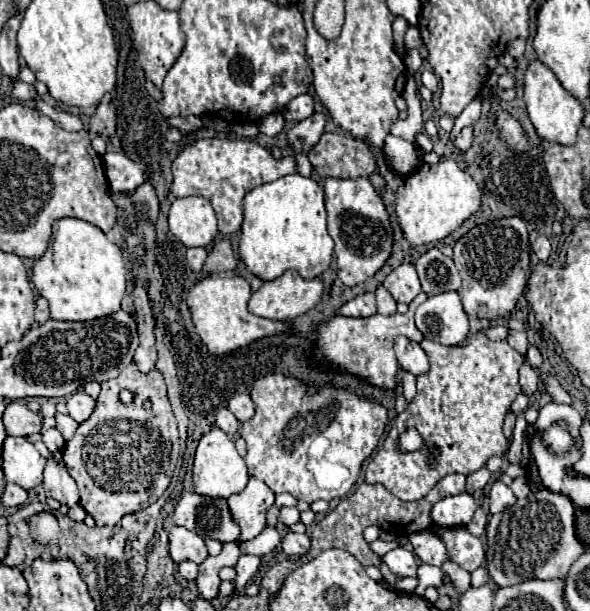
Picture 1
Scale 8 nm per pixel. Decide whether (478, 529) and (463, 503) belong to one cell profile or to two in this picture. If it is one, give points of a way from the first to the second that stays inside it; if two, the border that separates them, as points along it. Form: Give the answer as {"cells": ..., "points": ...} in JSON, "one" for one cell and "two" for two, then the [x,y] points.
{"cells":"two","points":[[466,527],[468,526],[468,524],[470,524],[470,522],[472,522],[472,518],[474,517],[476,510],[479,507],[481,507]]}

